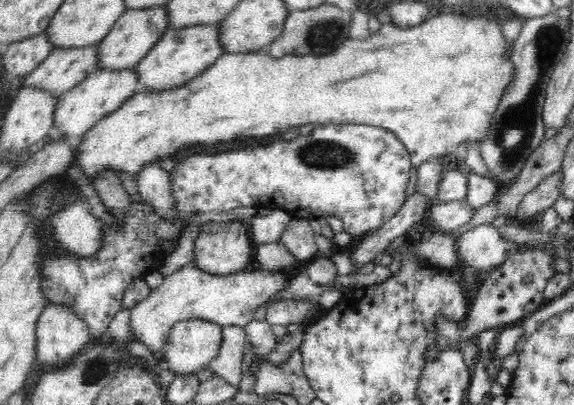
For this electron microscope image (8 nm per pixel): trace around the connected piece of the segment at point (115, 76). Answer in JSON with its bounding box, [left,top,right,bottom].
[53,68,139,140]

